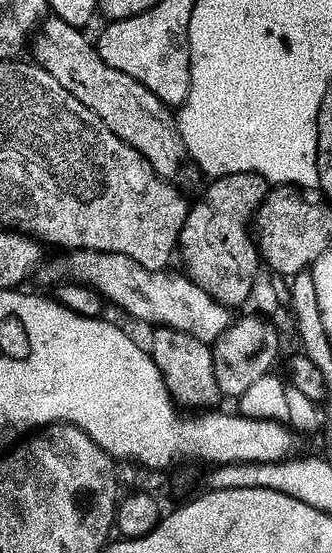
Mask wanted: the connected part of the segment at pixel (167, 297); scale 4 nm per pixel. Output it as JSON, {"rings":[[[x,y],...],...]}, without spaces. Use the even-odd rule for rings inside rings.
{"rings":[[[76,249],[59,257],[56,261],[44,260],[37,270],[37,278],[43,285],[58,287],[67,282],[87,286],[106,299],[124,309],[135,321],[144,321],[150,327],[166,327],[179,333],[188,333],[201,343],[214,346],[226,335],[233,324],[232,310],[217,303],[190,277],[164,271],[149,271],[141,267],[129,255],[98,253],[88,249]]]}

